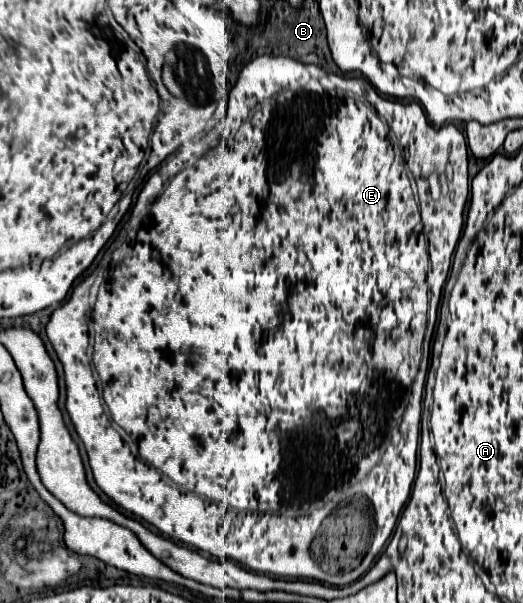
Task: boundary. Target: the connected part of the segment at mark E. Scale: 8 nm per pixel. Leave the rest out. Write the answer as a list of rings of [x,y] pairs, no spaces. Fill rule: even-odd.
[[[263,55],[263,56],[259,56],[259,57],[257,57],[257,58],[254,58],[254,60],[252,60],[252,62],[250,62],[250,64],[246,64],[246,66],[244,66],[244,68],[242,68],[242,72],[240,72],[240,76],[238,76],[238,82],[236,82],[236,86],[232,86],[232,88],[231,88],[231,89],[230,89],[230,91],[229,91],[229,96],[228,96],[228,109],[227,109],[227,115],[226,115],[226,120],[224,120],[224,122],[222,122],[222,124],[218,124],[218,126],[216,126],[216,128],[214,128],[214,130],[212,130],[212,132],[210,132],[210,134],[208,134],[208,136],[206,136],[206,138],[204,138],[204,140],[202,140],[202,144],[200,144],[200,147],[199,147],[199,146],[197,146],[197,144],[195,144],[195,145],[193,145],[193,146],[186,146],[186,145],[185,145],[185,146],[184,146],[184,145],[183,145],[183,146],[181,146],[181,148],[180,148],[180,149],[179,149],[179,150],[178,150],[178,151],[177,151],[177,152],[176,152],[176,153],[174,153],[174,154],[171,154],[171,155],[170,155],[170,156],[168,156],[168,157],[167,157],[167,158],[166,158],[166,160],[165,160],[165,161],[164,161],[164,162],[163,162],[163,163],[162,163],[162,164],[161,164],[161,166],[160,166],[160,168],[158,168],[158,169],[156,169],[156,170],[155,170],[155,172],[154,172],[154,173],[153,173],[153,174],[152,174],[152,176],[150,176],[150,180],[148,180],[148,182],[146,182],[146,186],[144,186],[144,188],[142,188],[142,192],[140,192],[140,198],[138,198],[138,204],[136,204],[136,210],[134,210],[134,216],[136,216],[136,222],[134,222],[134,228],[132,228],[132,230],[130,230],[130,232],[128,232],[128,238],[126,238],[126,242],[124,242],[124,244],[122,244],[122,246],[120,246],[120,248],[118,248],[118,250],[114,250],[114,254],[112,254],[112,258],[110,258],[110,266],[108,266],[108,270],[106,270],[106,272],[104,272],[104,271],[103,271],[103,269],[102,269],[102,268],[100,268],[100,269],[96,269],[96,270],[95,270],[95,271],[93,271],[93,272],[92,272],[92,273],[91,273],[91,274],[90,274],[90,275],[89,275],[89,276],[88,276],[88,277],[86,277],[86,278],[85,278],[85,279],[84,279],[84,280],[82,280],[82,281],[81,281],[81,282],[80,282],[80,284],[78,284],[78,286],[76,286],[76,288],[74,288],[74,292],[72,292],[72,296],[70,296],[70,300],[68,300],[68,302],[64,302],[64,304],[62,304],[62,306],[60,306],[60,308],[56,308],[56,310],[54,310],[54,312],[52,312],[52,316],[50,316],[50,322],[48,322],[48,326],[46,326],[46,334],[48,334],[48,338],[50,338],[50,342],[52,342],[52,346],[54,346],[54,350],[56,350],[56,354],[58,354],[58,358],[60,358],[60,362],[62,362],[62,366],[63,366],[63,369],[64,369],[64,376],[65,376],[65,382],[66,382],[66,390],[67,390],[67,392],[66,392],[66,410],[67,410],[67,412],[68,412],[68,415],[69,415],[69,417],[70,417],[70,420],[71,420],[71,423],[72,423],[72,425],[73,425],[73,427],[74,427],[74,428],[76,428],[76,432],[77,432],[77,434],[78,434],[78,436],[80,436],[80,440],[82,440],[82,442],[83,442],[83,444],[84,444],[84,446],[85,446],[85,448],[86,448],[86,452],[87,452],[87,454],[88,454],[88,459],[89,459],[89,465],[90,465],[90,468],[91,468],[91,470],[92,470],[92,474],[93,474],[93,477],[94,477],[94,480],[96,480],[96,484],[98,484],[98,486],[100,486],[100,488],[102,488],[102,492],[104,492],[104,494],[106,494],[106,496],[110,496],[110,498],[112,498],[112,500],[114,500],[114,502],[116,502],[116,504],[120,504],[120,506],[122,506],[122,508],[124,508],[124,510],[128,510],[128,512],[132,512],[132,514],[136,514],[136,516],[140,516],[140,518],[144,518],[144,520],[146,520],[146,522],[148,522],[148,524],[152,524],[152,526],[156,526],[156,528],[158,528],[158,530],[160,530],[160,532],[162,532],[162,535],[164,535],[164,536],[170,536],[170,538],[174,538],[174,540],[176,540],[176,541],[179,541],[179,542],[183,542],[183,543],[184,543],[184,544],[185,544],[185,545],[186,545],[186,546],[188,546],[188,547],[191,547],[191,548],[193,548],[193,549],[196,549],[196,550],[199,550],[199,551],[202,551],[202,552],[204,552],[204,553],[205,553],[205,554],[207,554],[207,555],[209,555],[209,556],[211,556],[211,557],[213,557],[213,556],[214,556],[214,557],[215,557],[215,558],[220,558],[220,560],[234,560],[234,562],[238,562],[238,564],[240,564],[240,566],[244,566],[244,568],[248,568],[248,570],[252,570],[252,572],[258,572],[258,574],[268,574],[268,576],[276,576],[276,578],[314,578],[314,580],[320,580],[320,582],[322,582],[322,584],[332,584],[332,586],[346,586],[346,584],[352,584],[352,578],[348,578],[348,576],[342,576],[342,575],[343,575],[343,574],[344,574],[344,573],[346,573],[346,574],[347,574],[347,573],[350,573],[350,572],[351,572],[351,571],[352,571],[352,570],[353,570],[353,569],[355,569],[355,568],[356,568],[356,567],[358,567],[358,566],[359,566],[359,565],[360,565],[360,562],[362,562],[362,560],[363,560],[363,558],[364,558],[364,556],[366,556],[366,554],[368,554],[368,556],[366,556],[366,560],[368,560],[368,562],[374,562],[374,558],[376,558],[376,556],[378,556],[378,554],[380,554],[380,550],[382,550],[382,548],[384,548],[384,547],[385,547],[385,545],[386,545],[386,542],[387,542],[387,540],[388,540],[388,538],[390,538],[390,535],[391,535],[391,534],[392,534],[392,532],[394,532],[394,526],[396,526],[396,522],[398,522],[398,516],[400,516],[400,512],[402,512],[402,508],[404,508],[404,504],[406,504],[406,500],[408,500],[408,496],[410,496],[410,490],[412,490],[412,486],[413,486],[413,484],[414,484],[414,481],[415,481],[415,478],[416,478],[416,472],[417,472],[417,451],[418,451],[418,446],[419,446],[419,438],[420,438],[420,418],[421,418],[421,413],[422,413],[422,400],[423,400],[423,393],[424,393],[424,390],[425,390],[425,382],[426,382],[426,376],[427,376],[427,371],[428,371],[428,367],[429,367],[429,361],[430,361],[430,353],[431,353],[431,343],[432,343],[432,340],[433,340],[433,336],[434,336],[434,332],[435,332],[435,328],[436,328],[436,324],[437,324],[437,319],[438,319],[438,311],[439,311],[439,306],[440,306],[440,301],[441,301],[441,297],[442,297],[442,291],[443,291],[443,286],[444,286],[444,283],[445,283],[445,281],[446,281],[446,278],[448,278],[448,272],[449,272],[449,270],[450,270],[450,264],[451,264],[451,262],[452,262],[452,256],[453,256],[453,254],[454,254],[454,251],[455,251],[455,248],[456,248],[456,246],[457,246],[457,244],[458,244],[458,241],[459,241],[459,239],[460,239],[460,237],[461,237],[461,234],[462,234],[462,231],[463,231],[463,226],[464,226],[464,225],[463,225],[463,224],[464,224],[464,215],[463,215],[463,213],[464,213],[464,210],[465,210],[465,208],[467,208],[467,207],[466,207],[466,206],[467,206],[467,204],[468,204],[468,201],[467,201],[467,200],[468,200],[468,196],[470,196],[470,186],[468,186],[468,182],[470,182],[470,180],[468,180],[468,148],[466,148],[466,138],[464,138],[464,134],[462,134],[462,132],[460,132],[460,130],[458,130],[458,128],[456,128],[456,126],[452,126],[452,124],[448,124],[448,126],[442,126],[442,128],[432,128],[432,124],[430,124],[430,122],[428,122],[428,118],[426,118],[426,114],[424,114],[424,112],[422,112],[422,106],[420,106],[420,104],[418,104],[418,102],[408,102],[408,104],[404,104],[404,102],[398,102],[398,100],[390,100],[390,98],[384,98],[384,96],[380,96],[380,94],[378,94],[378,92],[376,92],[376,90],[374,90],[374,88],[372,88],[372,86],[370,86],[370,84],[368,84],[368,80],[364,80],[364,78],[342,78],[342,76],[336,76],[336,74],[326,74],[326,72],[324,72],[324,70],[322,70],[322,68],[320,68],[320,66],[314,66],[314,64],[302,64],[302,62],[296,62],[296,60],[292,60],[292,58],[288,58],[288,57],[285,57],[285,56],[270,56],[270,55]],[[392,116],[394,116],[394,136],[396,136],[396,142],[394,142],[394,148],[392,148],[392,130],[390,130],[390,124],[392,124]],[[90,320],[92,320],[92,326],[94,326],[94,352],[92,352],[92,362],[94,362],[94,368],[96,368],[96,372],[98,372],[98,376],[100,376],[100,380],[102,380],[102,396],[104,396],[104,402],[106,402],[106,406],[108,406],[108,410],[110,410],[110,416],[112,416],[112,420],[114,420],[114,422],[113,422],[113,421],[111,421],[111,420],[110,420],[110,418],[108,418],[108,416],[107,416],[107,415],[106,415],[106,414],[104,414],[104,406],[102,406],[102,404],[100,404],[100,399],[101,399],[101,395],[100,395],[100,392],[101,392],[101,389],[100,389],[100,387],[98,387],[98,385],[96,385],[96,380],[94,380],[94,376],[92,376],[92,372],[93,372],[93,371],[92,371],[92,369],[93,369],[93,366],[92,366],[92,364],[91,364],[91,363],[90,363],[90,360],[89,360],[89,358],[88,358],[88,354],[86,354],[86,352],[88,352],[88,347],[89,347],[89,344],[90,344],[90,343],[89,343],[89,342],[88,342],[88,336],[89,336],[89,328],[88,328],[88,324],[89,324],[89,322],[90,322]],[[148,464],[152,464],[152,466],[154,466],[154,468],[158,468],[158,470],[148,470]],[[356,464],[374,464],[374,466],[376,466],[376,468],[370,468],[370,472],[368,472],[368,476],[364,476],[364,480],[360,480],[360,484],[358,484],[358,494],[360,494],[360,492],[364,492],[364,496],[368,496],[368,500],[372,500],[372,506],[374,506],[374,514],[376,514],[376,508],[386,508],[386,514],[382,514],[382,512],[380,512],[380,514],[376,514],[376,536],[372,536],[372,548],[370,548],[370,550],[368,550],[368,544],[366,544],[366,542],[364,542],[364,534],[368,534],[368,532],[370,532],[370,522],[372,522],[372,520],[374,520],[374,516],[372,516],[372,510],[370,510],[370,502],[368,502],[368,500],[366,500],[366,498],[364,498],[364,496],[356,496],[356,498],[352,498],[352,500],[350,500],[350,502],[348,502],[348,504],[344,504],[344,506],[340,506],[340,508],[336,508],[336,510],[334,510],[334,512],[332,512],[332,514],[330,514],[330,516],[326,516],[326,512],[324,512],[324,504],[328,504],[328,490],[332,490],[332,480],[344,480],[344,482],[348,482],[348,480],[352,480],[352,478],[350,478],[350,476],[352,476],[352,468],[356,468]]]

